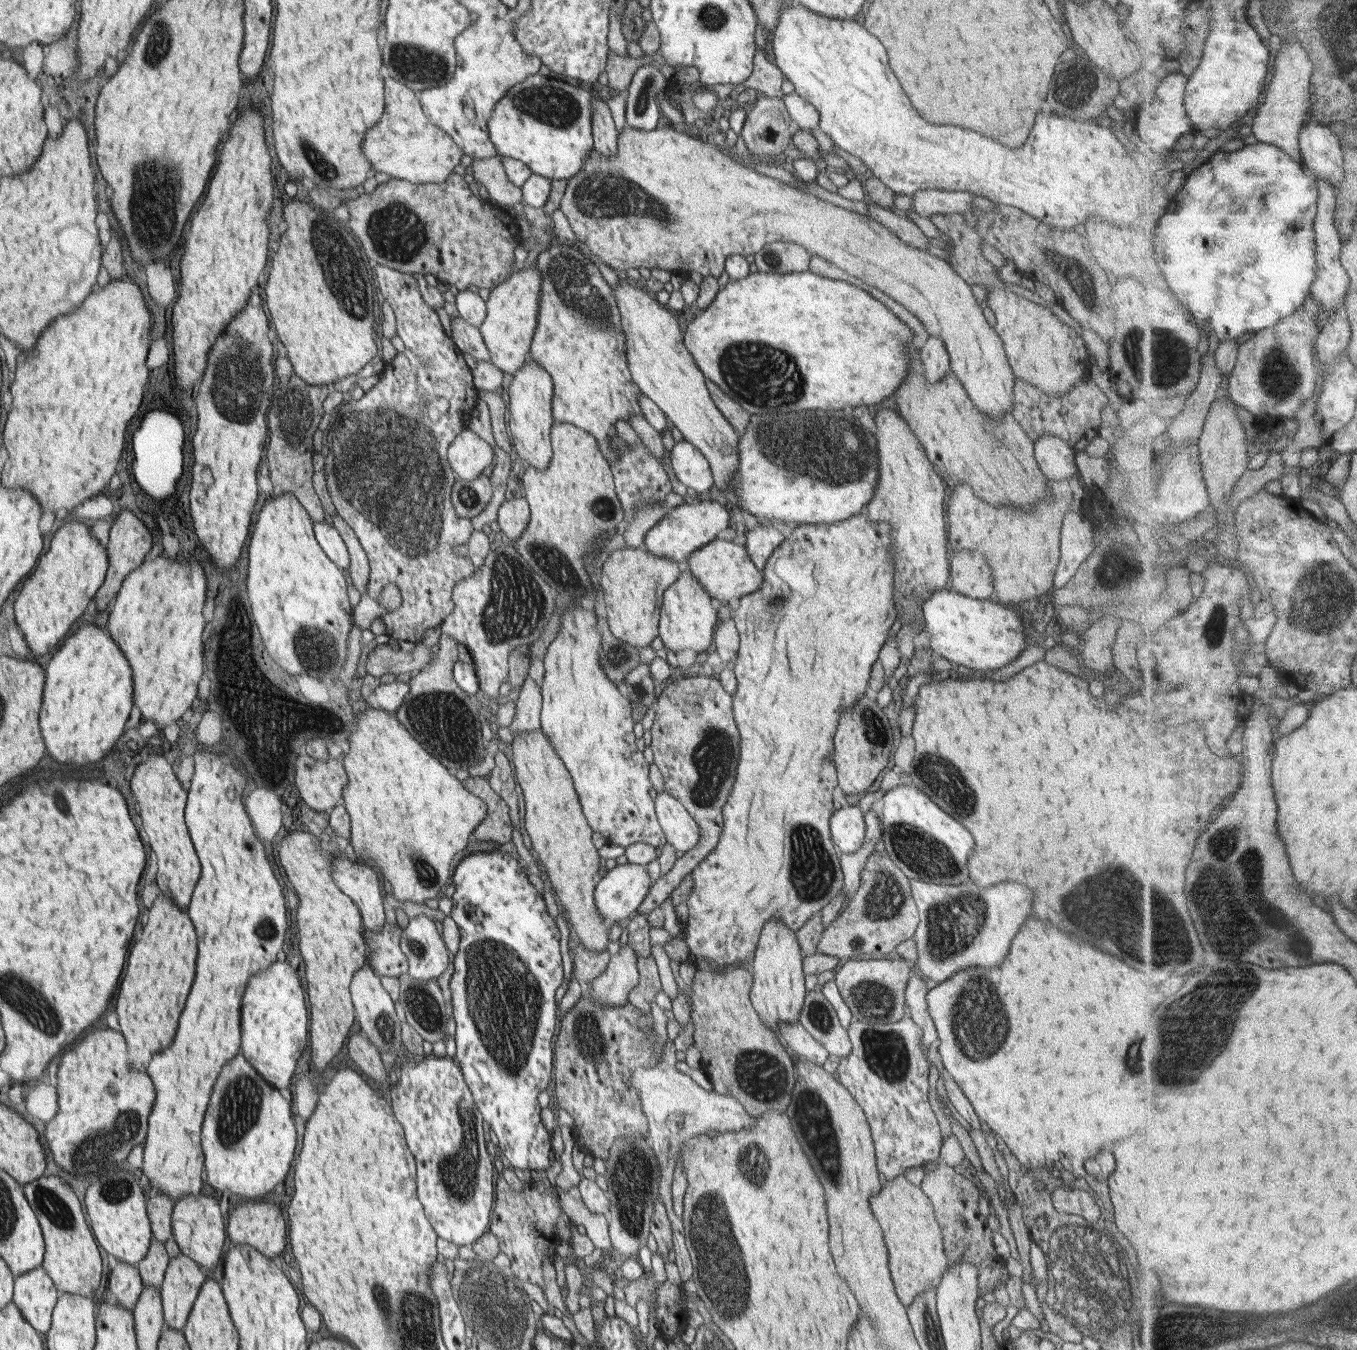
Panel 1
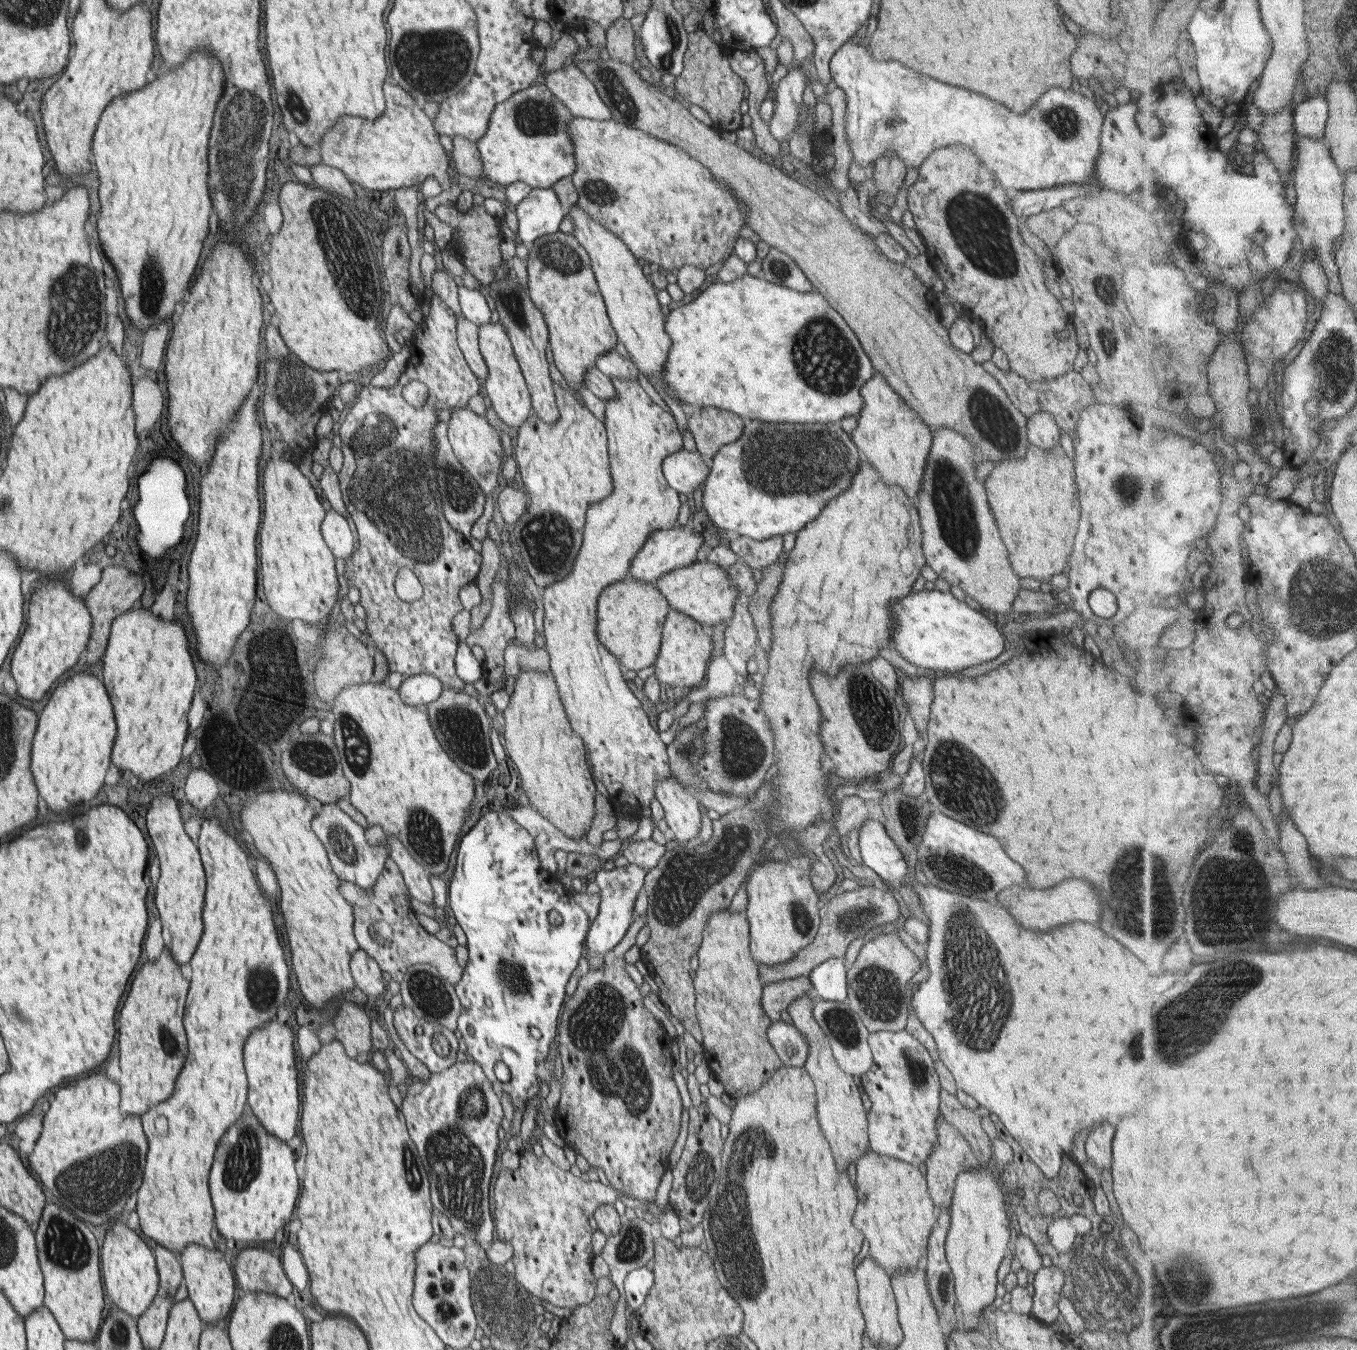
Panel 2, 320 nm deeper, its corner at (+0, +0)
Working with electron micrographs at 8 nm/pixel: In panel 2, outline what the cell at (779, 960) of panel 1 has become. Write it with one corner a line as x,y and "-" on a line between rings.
766,859
752,865
751,870
746,881
748,905
745,913
752,956
758,968
788,962
815,939
821,921
819,907
824,900
813,887
810,871
805,871
802,866

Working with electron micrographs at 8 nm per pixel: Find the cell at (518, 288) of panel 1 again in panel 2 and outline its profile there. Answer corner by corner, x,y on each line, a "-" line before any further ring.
501,322
479,326
478,336
479,349
488,371
488,376
483,378
482,382
483,394
488,395
494,412
502,422
510,428
519,428
533,412
533,406
530,391
515,358
510,337
506,334

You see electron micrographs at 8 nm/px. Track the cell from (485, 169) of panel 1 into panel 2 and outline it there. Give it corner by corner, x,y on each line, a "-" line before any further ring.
458,135
452,137
454,150
452,150
450,154
450,160
454,163
454,166
456,166
458,173
472,177
474,180
484,177
484,163
482,163
480,159
477,144
462,137
463,136

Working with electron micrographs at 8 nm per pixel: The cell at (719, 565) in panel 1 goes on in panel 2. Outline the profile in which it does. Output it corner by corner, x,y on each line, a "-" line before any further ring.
695,561
688,566
670,571
654,584
668,601
671,609
684,613
685,616
693,618
704,627
714,627
719,623
729,621
733,616
734,602
740,594
736,583
730,579
728,571
708,561

